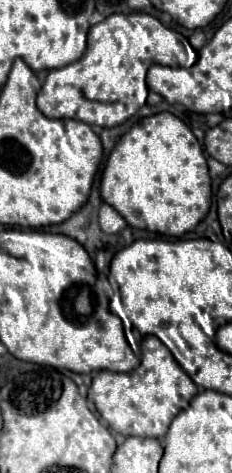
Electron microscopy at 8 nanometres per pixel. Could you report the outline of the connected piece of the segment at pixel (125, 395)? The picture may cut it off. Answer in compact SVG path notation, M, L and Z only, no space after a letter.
M146 337L141 343L140 365L129 373L100 371L90 385L94 405L100 417L122 435L162 437L170 421L186 409L190 399L198 393L194 381L170 355L168 347L158 337Z

